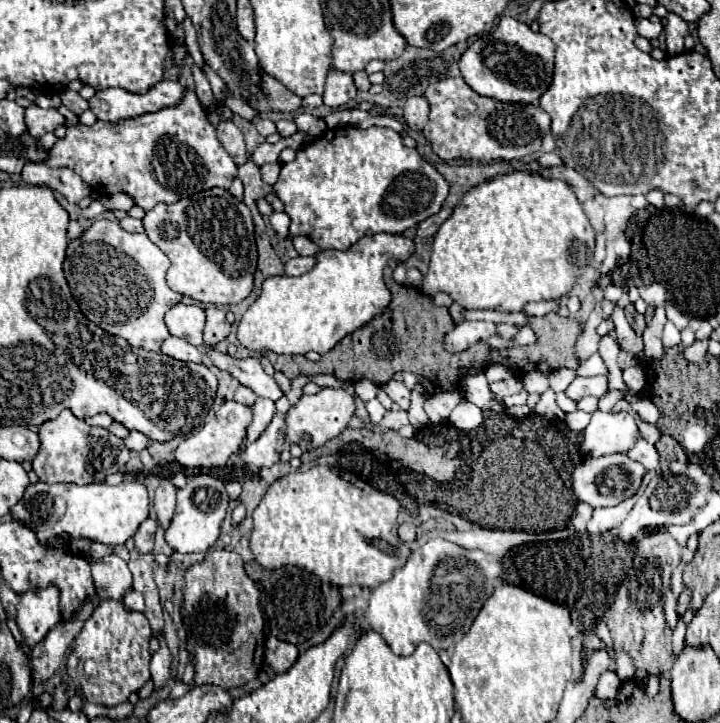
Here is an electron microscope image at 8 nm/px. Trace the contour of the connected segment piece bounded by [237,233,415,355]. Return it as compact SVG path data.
M371 235L371 237L361 237L355 245L351 245L345 251L335 251L335 249L323 249L321 259L317 259L315 267L299 277L271 277L263 283L261 297L247 309L243 315L239 329L237 329L237 339L243 347L253 349L253 351L275 351L279 355L289 353L289 355L305 355L307 351L317 351L317 353L327 353L333 349L345 335L353 333L355 329L363 327L385 307L391 303L391 291L387 289L383 281L383 269L389 259L397 259L399 263L407 261L415 251L415 245L409 237L403 235Z

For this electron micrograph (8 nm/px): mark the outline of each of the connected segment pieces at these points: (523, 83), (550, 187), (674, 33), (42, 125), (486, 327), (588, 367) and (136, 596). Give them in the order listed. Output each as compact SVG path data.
M503 15L491 35L481 37L463 53L459 69L475 93L503 103L529 105L537 101L553 81L553 53L555 47L547 35L535 33L529 25Z
M523 171L497 175L495 179L473 187L435 233L423 291L443 291L463 309L495 309L507 313L523 311L531 301L555 301L567 295L594 250L595 231L567 183Z
M669 13L667 15L667 25L665 25L665 35L667 35L667 53L681 53L685 51L683 47L683 37L689 33L687 29L687 21L683 21L679 15Z
M31 105L25 109L25 123L33 137L41 137L55 131L59 125L65 125L65 117L57 109L41 109Z
M463 321L463 323L453 323L453 329L443 335L443 347L449 353L463 353L471 345L475 345L481 339L487 339L497 333L495 323L487 321Z
M599 353L591 355L589 359L585 359L579 367L577 367L577 375L581 377L595 377L595 375L607 375L607 367L601 359Z
M131 591L131 593L127 593L127 597L123 599L123 603L125 603L125 607L129 607L129 611L143 611L145 609L145 605L143 605L143 595L141 593L137 593L137 591Z

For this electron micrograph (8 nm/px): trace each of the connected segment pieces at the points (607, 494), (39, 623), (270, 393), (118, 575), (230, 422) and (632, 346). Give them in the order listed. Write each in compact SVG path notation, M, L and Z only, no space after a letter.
M623 453L605 455L605 457L589 457L573 471L573 491L579 501L589 503L591 507L613 507L629 497L633 497L643 481L645 467Z
M55 585L25 591L17 603L17 627L25 643L33 649L59 623L59 589Z
M211 349L207 353L207 357L209 357L209 361L213 365L217 365L223 371L229 371L239 383L253 389L259 397L267 397L267 399L273 399L273 401L283 397L283 391L279 389L275 379L269 377L263 371L263 367L261 367L261 363L257 359L251 357L251 359L241 359L239 361L239 359L229 357L227 353L219 353L215 349Z
M107 555L91 561L93 579L97 587L97 595L101 601L105 599L123 599L131 589L133 577L127 563L117 555Z
M225 401L215 417L205 423L205 427L187 437L177 449L175 449L175 461L183 467L223 467L243 445L247 437L249 423L253 421L253 409L249 405L237 403L237 401Z
M615 307L611 319L615 321L615 333L617 333L619 345L621 345L625 351L633 353L633 355L641 353L641 351L643 351L643 339L629 327L629 323L627 323L627 319L625 319L625 315L623 315L623 311L621 311L619 307Z

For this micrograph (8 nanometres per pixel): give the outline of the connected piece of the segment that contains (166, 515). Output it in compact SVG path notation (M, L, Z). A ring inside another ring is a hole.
M161 479L159 487L155 489L153 507L155 507L157 519L159 519L163 529L169 527L169 521L173 517L173 511L175 511L175 493L177 493L177 487L173 485L171 479Z

